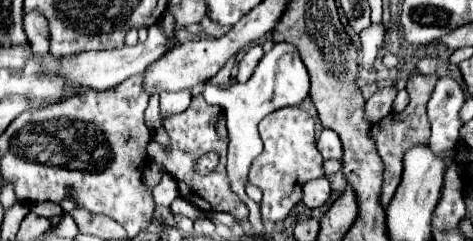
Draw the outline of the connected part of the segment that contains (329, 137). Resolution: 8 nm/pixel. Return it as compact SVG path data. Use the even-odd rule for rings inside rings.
M323 130L321 132L321 136L317 140L317 148L319 148L319 152L323 154L325 160L329 160L329 158L341 158L343 156L341 138L333 130Z

